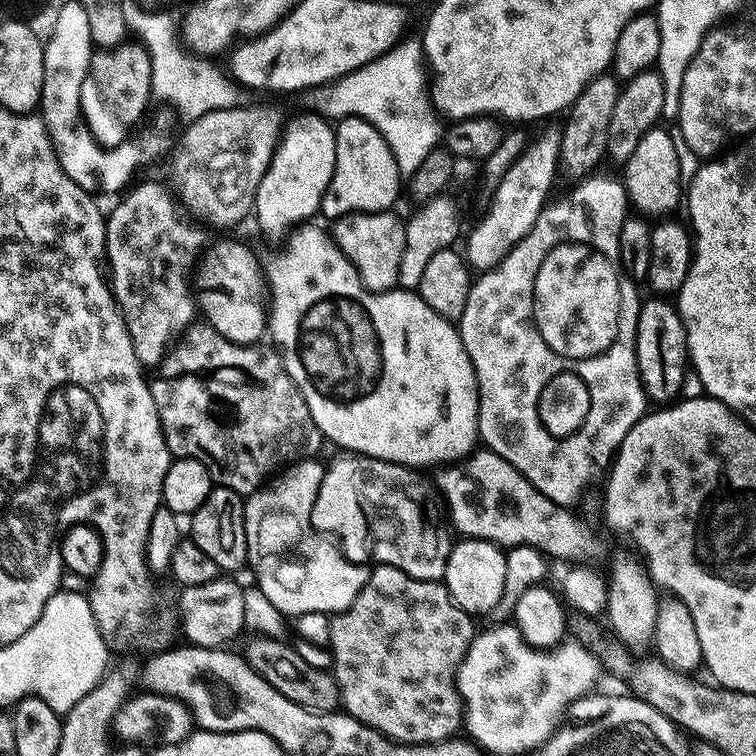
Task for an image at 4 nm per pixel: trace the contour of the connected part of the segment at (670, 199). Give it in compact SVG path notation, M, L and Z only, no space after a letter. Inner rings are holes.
M655 126L642 135L641 141L634 149L628 161L622 164L624 189L628 191L628 202L639 213L652 218L672 214L682 204L682 181L678 170L678 150L669 129Z

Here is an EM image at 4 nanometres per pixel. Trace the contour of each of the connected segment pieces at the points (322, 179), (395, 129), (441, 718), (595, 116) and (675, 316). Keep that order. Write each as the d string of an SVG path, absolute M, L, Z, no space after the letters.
M323 115L304 116L285 127L280 145L258 186L254 220L268 236L287 237L297 226L313 219L320 211L322 194L330 186L336 157L336 134Z
M403 39L396 47L384 56L362 65L357 72L348 72L335 81L327 89L328 97L324 100L323 115L328 118L343 118L345 116L357 116L374 126L382 138L386 138L386 146L394 154L394 162L398 162L398 170L401 177L407 178L418 165L426 159L426 154L437 151L442 140L442 122L434 113L429 94L430 80L426 75L426 61L421 41Z
M376 564L369 571L368 580L362 586L358 598L354 598L354 602L344 612L335 613L331 620L332 625L328 628L326 644L332 653L330 671L335 677L336 689L340 692L340 704L343 711L397 744L438 744L442 740L453 739L461 731L463 705L460 693L456 689L456 669L459 668L465 654L468 653L468 647L471 646L472 638L476 635L478 628L477 625L472 625L473 617L452 602L452 598L448 594L448 587L443 582L439 580L415 580L394 566Z
M601 74L584 87L582 94L578 94L578 98L572 103L572 107L567 109L568 121L560 132L560 158L563 167L565 169L568 167L576 178L595 173L599 169L596 167L599 166L600 159L605 159L607 130L620 90L621 85L615 75Z
M647 297L641 303L636 330L636 357L644 392L653 403L671 403L680 394L688 372L688 339L679 309L665 297Z

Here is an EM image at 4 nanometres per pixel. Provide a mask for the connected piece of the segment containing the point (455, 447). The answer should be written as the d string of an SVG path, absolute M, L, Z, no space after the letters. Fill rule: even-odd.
M308 222L297 227L287 239L288 250L280 261L267 273L266 284L270 289L270 336L276 339L284 369L298 386L314 422L320 428L320 435L325 440L336 443L337 449L347 450L362 456L373 456L375 460L385 460L395 464L404 464L413 470L425 470L431 464L447 466L455 461L465 459L478 444L478 382L474 366L462 346L460 333L453 321L439 316L420 297L416 290L393 290L391 292L370 292L360 282L350 261L342 254L339 247L327 231L315 228L315 223Z

